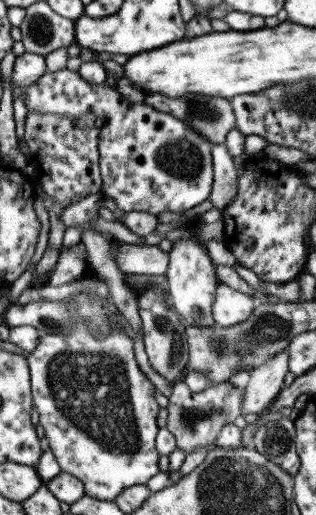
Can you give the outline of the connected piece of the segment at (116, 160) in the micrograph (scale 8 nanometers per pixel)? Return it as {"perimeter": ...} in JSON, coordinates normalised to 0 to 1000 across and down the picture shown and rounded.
{"perimeter":[[[199,132],[174,140],[142,138],[123,153],[89,163],[82,171],[73,171],[70,181],[73,202],[79,202],[79,210],[89,217],[117,217],[117,221],[180,221],[180,225],[228,229],[256,225],[263,214],[272,212],[275,216],[294,217],[301,227],[313,225],[313,229],[326,229],[326,243],[310,249],[310,326],[323,350],[320,377],[351,384],[367,400],[389,408],[389,412],[465,412],[491,419],[497,419],[503,412],[516,412],[516,408],[535,408],[535,412],[579,412],[579,408],[598,408],[598,404],[636,396],[636,392],[661,381],[674,346],[668,280],[633,262],[623,262],[614,256],[617,252],[604,252],[579,233],[560,233],[560,229],[547,229],[538,221],[497,216],[484,212],[478,204],[465,204],[465,200],[453,196],[415,196],[411,192],[411,198],[399,198],[396,194],[380,194],[367,186],[377,179],[370,179],[364,169],[345,169],[332,161],[282,165],[282,161],[256,151],[244,138],[231,140],[225,134]]]}

